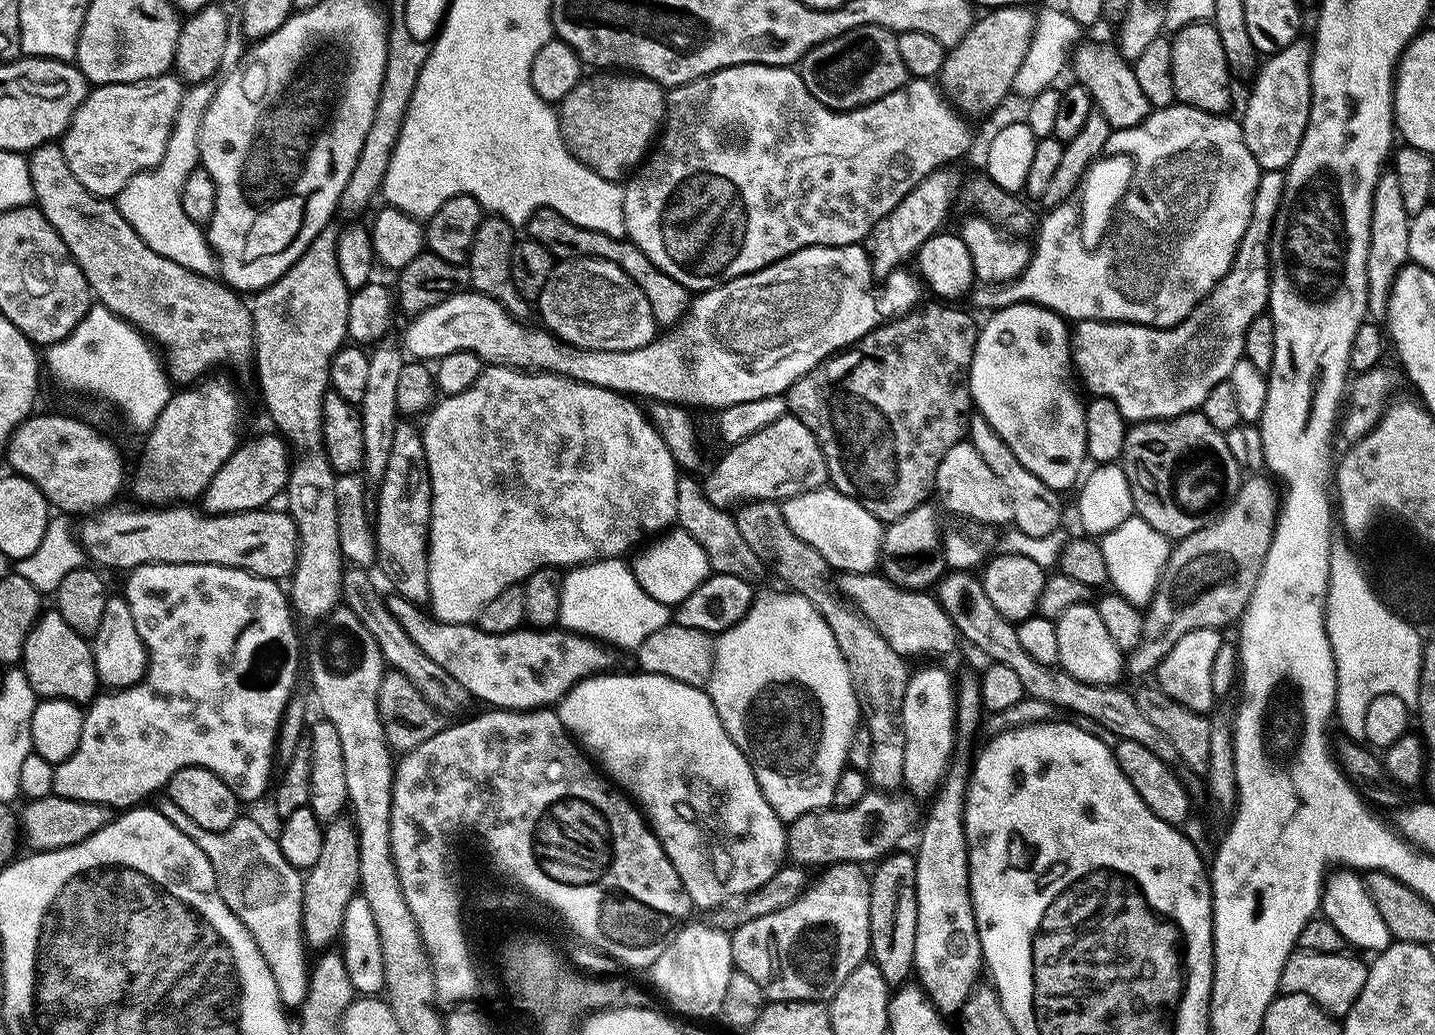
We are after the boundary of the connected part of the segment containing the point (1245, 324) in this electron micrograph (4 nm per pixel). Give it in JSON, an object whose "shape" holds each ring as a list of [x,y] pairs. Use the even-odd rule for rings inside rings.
{"shape":[[[1264,172],[1260,177],[1258,194],[1254,198],[1254,218],[1250,222],[1250,230],[1246,230],[1246,238],[1242,238],[1242,246],[1236,255],[1236,261],[1232,264],[1232,269],[1222,278],[1222,282],[1211,292],[1206,299],[1199,304],[1192,314],[1177,328],[1148,328],[1145,324],[1117,324],[1115,322],[1105,322],[1103,320],[1082,320],[1071,329],[1072,337],[1072,362],[1074,372],[1077,377],[1084,379],[1084,384],[1093,393],[1093,397],[1101,400],[1112,400],[1122,410],[1122,418],[1127,420],[1129,425],[1148,424],[1151,420],[1173,420],[1179,416],[1185,416],[1191,412],[1198,412],[1203,409],[1206,398],[1210,398],[1210,390],[1219,384],[1227,384],[1231,381],[1234,366],[1238,366],[1240,360],[1245,359],[1244,347],[1246,346],[1246,334],[1250,326],[1259,317],[1269,311],[1268,299],[1272,289],[1272,229],[1276,226],[1276,218],[1283,208],[1285,197],[1286,176],[1284,172]]]}

